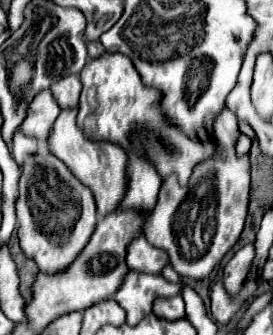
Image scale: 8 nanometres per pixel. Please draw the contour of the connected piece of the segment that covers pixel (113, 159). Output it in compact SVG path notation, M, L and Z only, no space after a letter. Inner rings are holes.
M62 109L52 127L52 135L48 137L48 149L52 151L52 155L60 157L68 165L68 169L94 193L100 217L116 211L126 191L126 153L122 147L106 143L106 153L102 153L102 145L86 139L78 129L76 109Z

